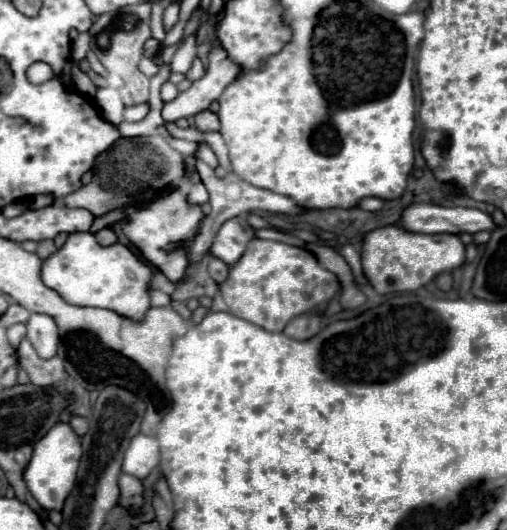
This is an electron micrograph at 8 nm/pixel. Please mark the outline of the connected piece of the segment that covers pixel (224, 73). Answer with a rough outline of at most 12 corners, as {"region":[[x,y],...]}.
{"region":[[212,37],[206,75],[162,109],[164,121],[210,107],[240,67]]}

